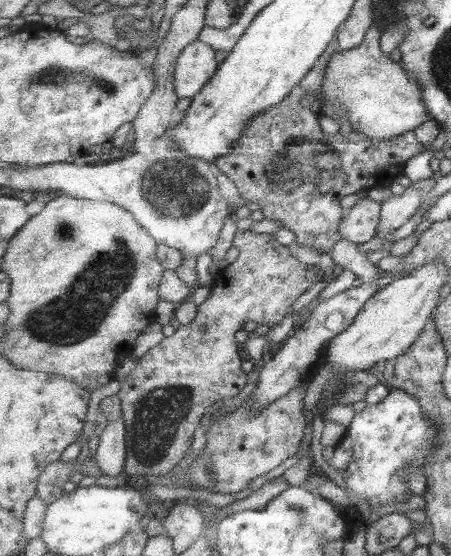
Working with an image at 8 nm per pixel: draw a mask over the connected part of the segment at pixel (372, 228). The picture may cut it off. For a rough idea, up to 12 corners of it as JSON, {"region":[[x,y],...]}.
{"region":[[356,200],[344,217],[344,239],[362,245],[380,234],[383,203]]}

